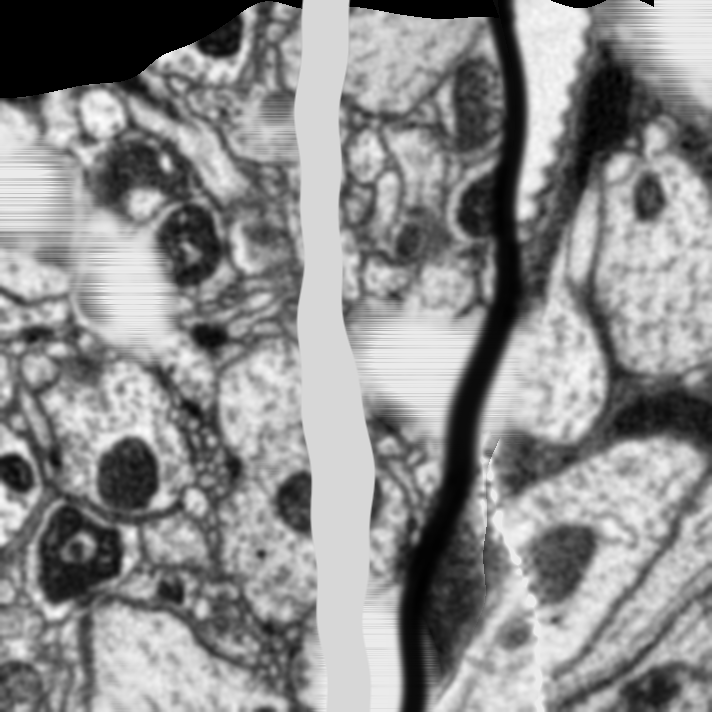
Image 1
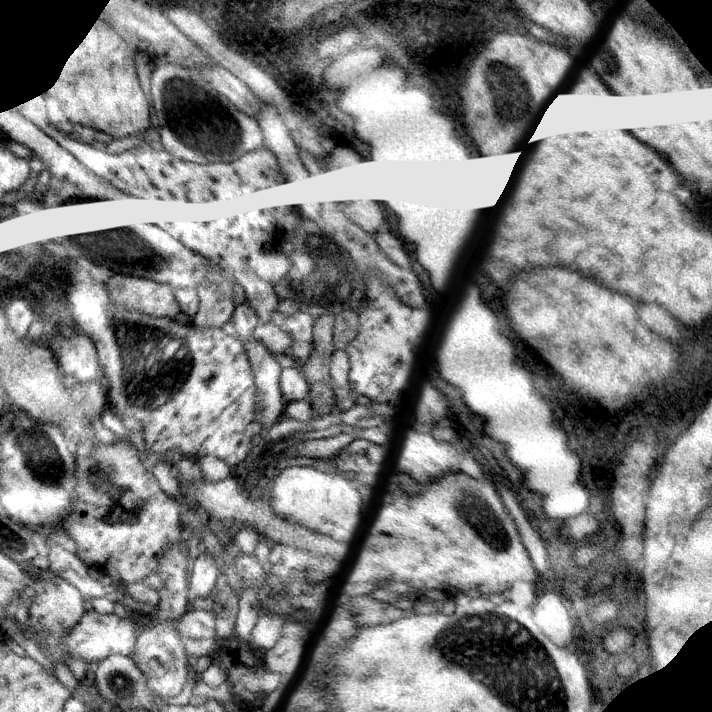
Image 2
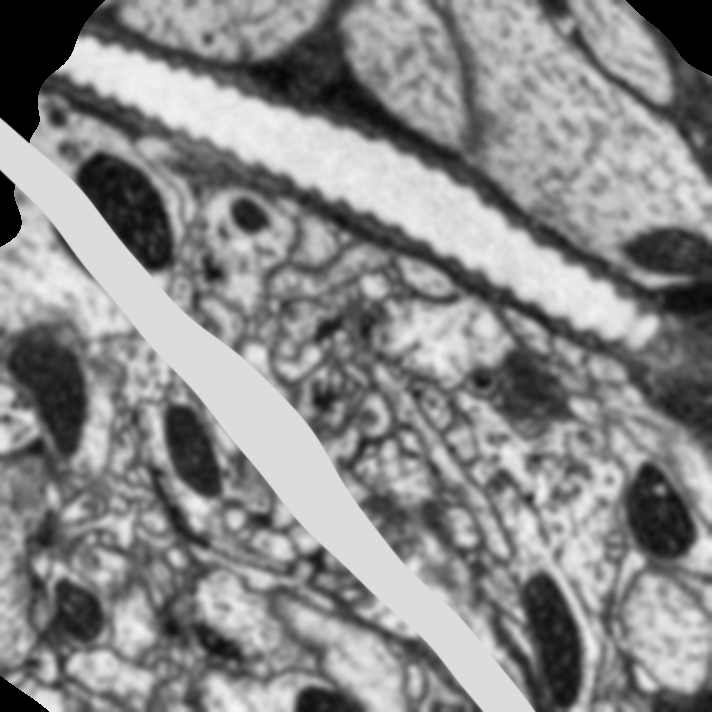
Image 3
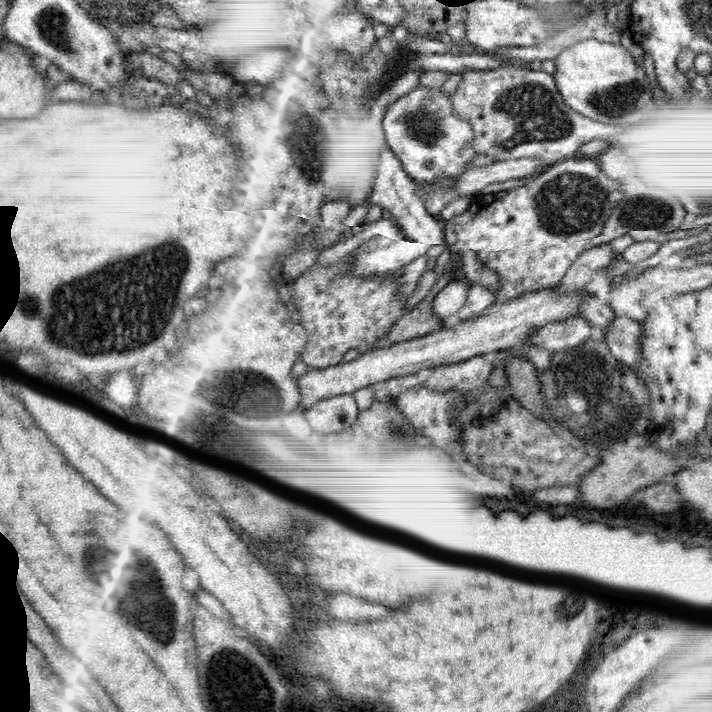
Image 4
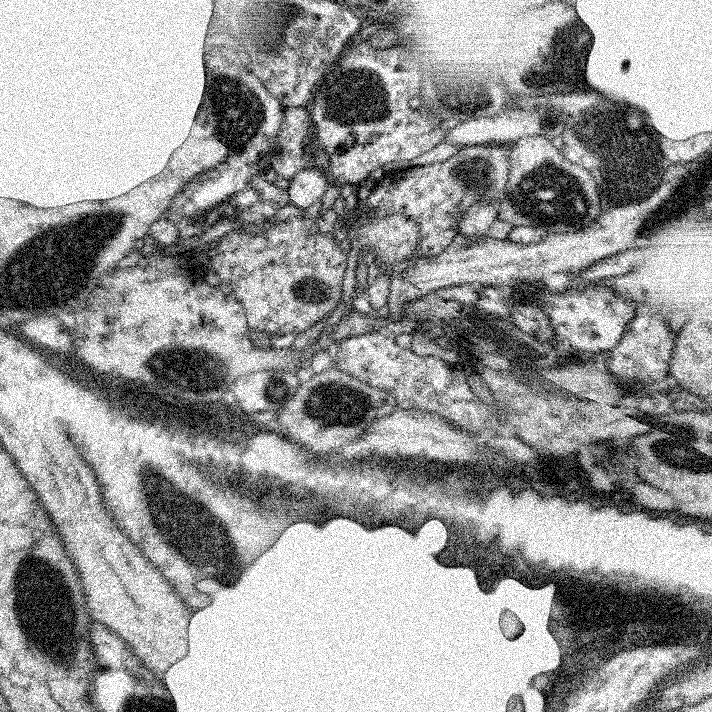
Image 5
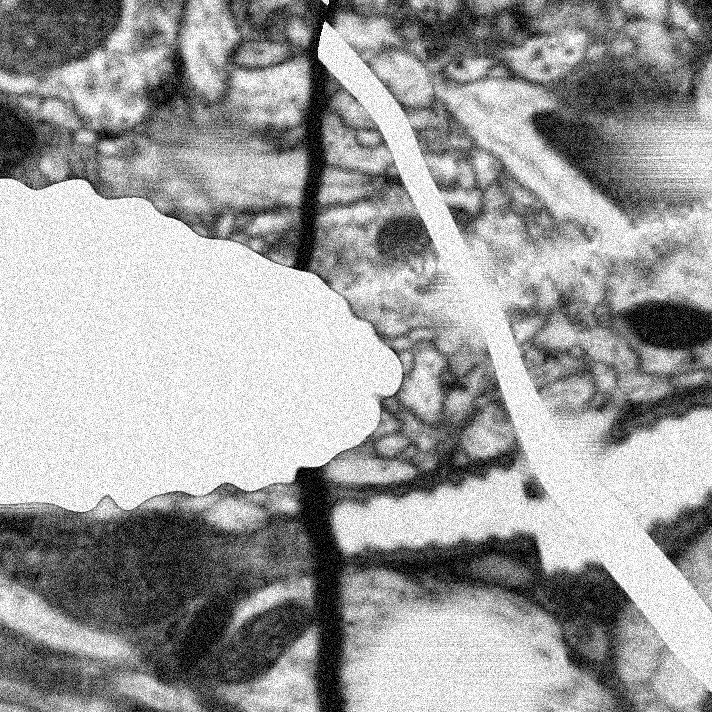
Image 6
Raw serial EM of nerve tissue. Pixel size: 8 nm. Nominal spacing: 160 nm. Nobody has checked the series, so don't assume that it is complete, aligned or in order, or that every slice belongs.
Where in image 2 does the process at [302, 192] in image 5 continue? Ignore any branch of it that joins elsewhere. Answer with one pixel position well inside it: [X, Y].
[323, 501]

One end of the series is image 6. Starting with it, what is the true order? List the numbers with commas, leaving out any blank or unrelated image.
6, 3, 2, 4, 5, 1

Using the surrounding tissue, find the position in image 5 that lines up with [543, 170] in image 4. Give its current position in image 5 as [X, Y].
[452, 144]

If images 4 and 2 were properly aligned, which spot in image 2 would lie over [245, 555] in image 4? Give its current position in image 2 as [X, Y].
[636, 392]

